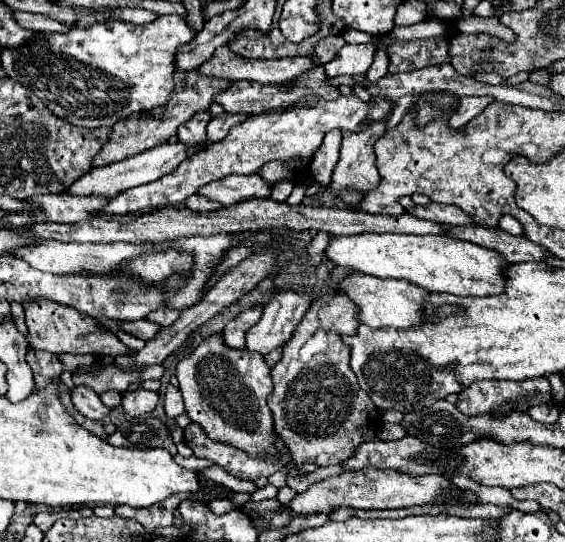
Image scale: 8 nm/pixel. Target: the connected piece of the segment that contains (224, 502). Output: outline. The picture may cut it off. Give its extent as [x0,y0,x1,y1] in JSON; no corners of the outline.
[207,498,244,514]

